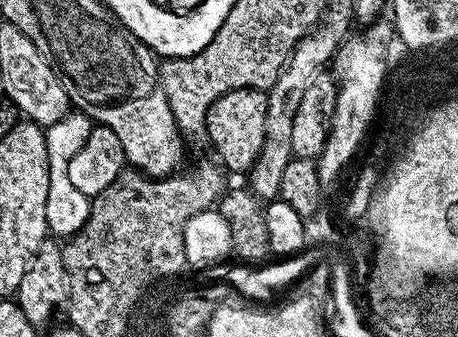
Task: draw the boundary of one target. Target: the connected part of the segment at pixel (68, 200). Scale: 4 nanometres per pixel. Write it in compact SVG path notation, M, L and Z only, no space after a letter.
M73 112L59 119L54 125L45 130L48 164L50 165L50 193L46 193L46 221L49 232L53 236L71 237L83 229L92 212L89 196L78 193L74 185L70 185L70 161L78 149L89 140L93 129L91 119L81 112Z

